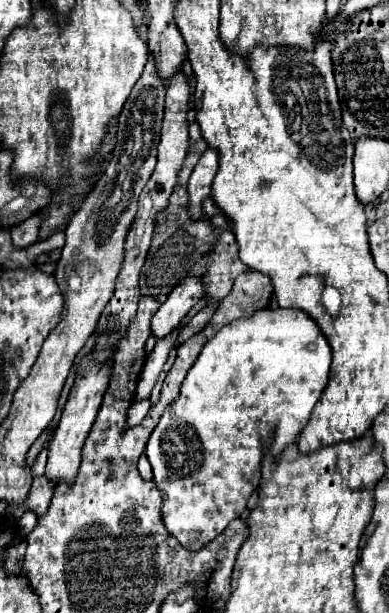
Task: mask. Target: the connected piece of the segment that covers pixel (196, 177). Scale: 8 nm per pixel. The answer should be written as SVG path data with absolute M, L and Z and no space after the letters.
M208 149L196 163L188 181L190 215L194 219L202 219L202 201L212 195L212 179L216 171L218 171L218 153L214 149Z

